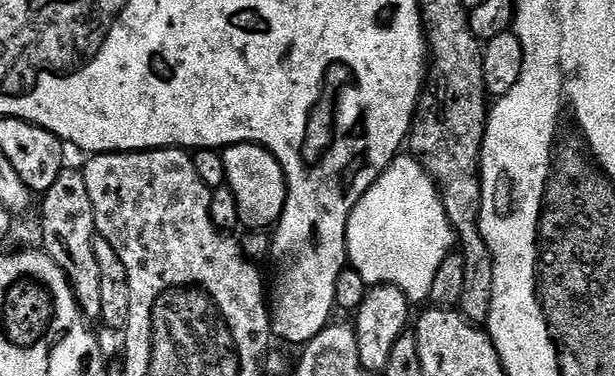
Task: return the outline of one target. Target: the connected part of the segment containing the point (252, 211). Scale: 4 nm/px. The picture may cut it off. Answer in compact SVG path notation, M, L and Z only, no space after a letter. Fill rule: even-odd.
M241 142L221 151L226 173L226 185L234 193L238 205L238 222L247 231L269 231L284 212L286 203L286 174L271 150L256 142Z

